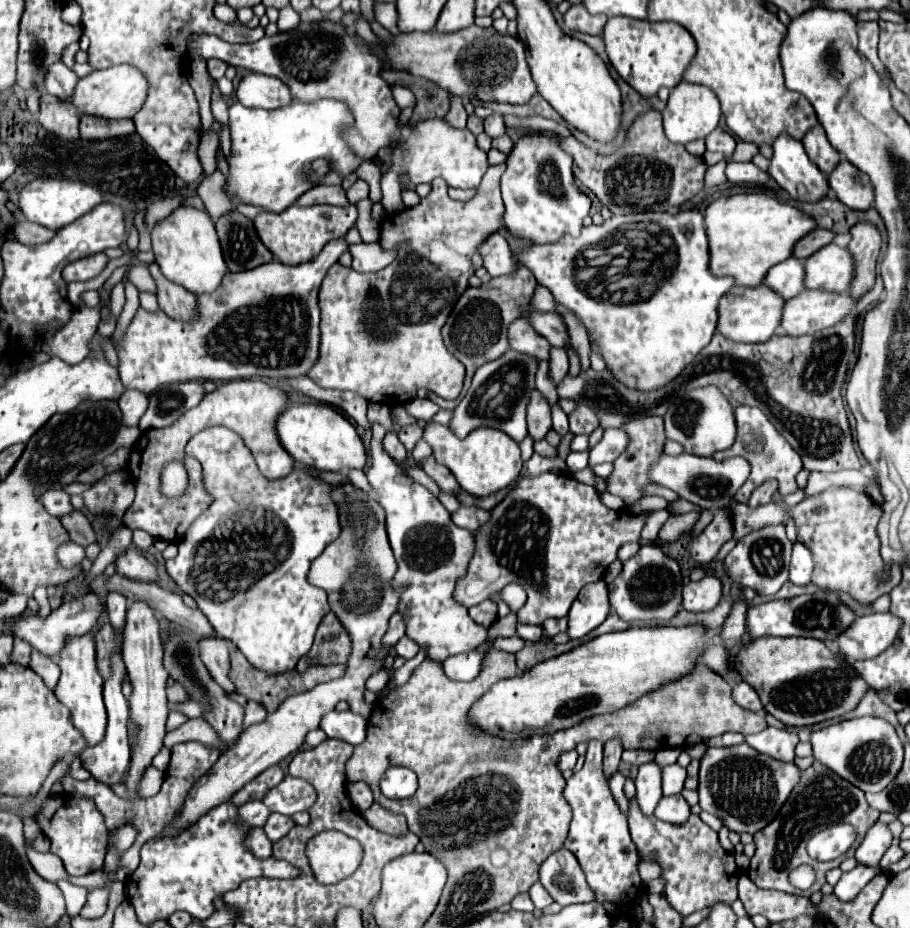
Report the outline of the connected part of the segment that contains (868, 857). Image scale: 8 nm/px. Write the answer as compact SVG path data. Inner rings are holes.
M874 822L868 828L860 846L856 848L856 860L866 866L878 866L880 858L884 856L890 844L892 844L892 832L888 830L888 824Z

